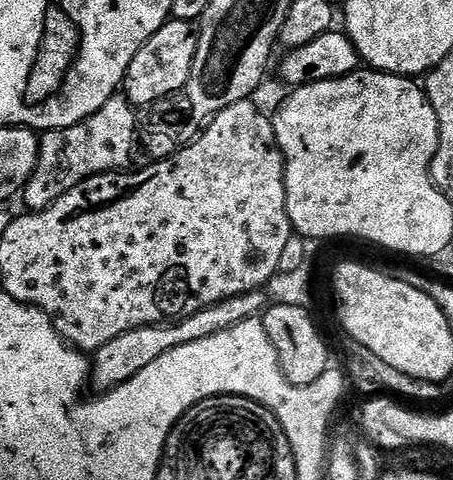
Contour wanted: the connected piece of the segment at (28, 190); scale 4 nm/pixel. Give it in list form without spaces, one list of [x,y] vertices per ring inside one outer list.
[[[116,95],[108,99],[89,119],[64,129],[49,129],[42,134],[39,143],[39,158],[33,175],[21,194],[21,201],[31,211],[48,209],[57,199],[61,199],[82,181],[99,173],[113,173],[128,168],[131,156],[137,149],[137,121],[126,96]]]

